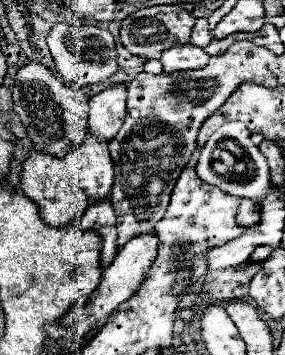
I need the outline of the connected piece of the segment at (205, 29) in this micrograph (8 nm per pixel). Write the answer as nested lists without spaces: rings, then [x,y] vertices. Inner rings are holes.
[[[197,19],[195,27],[193,27],[193,33],[191,33],[191,43],[197,45],[197,47],[205,47],[209,41],[211,41],[211,31],[209,31],[209,25],[207,25],[207,19]]]

